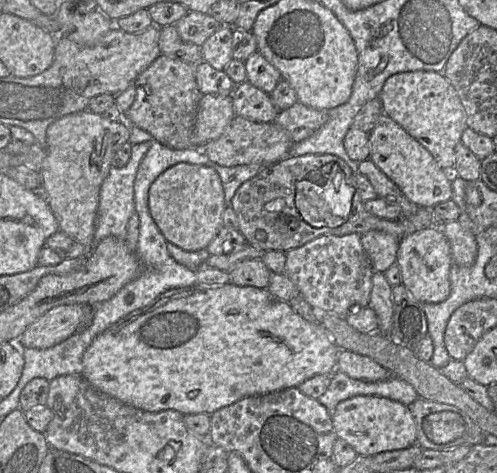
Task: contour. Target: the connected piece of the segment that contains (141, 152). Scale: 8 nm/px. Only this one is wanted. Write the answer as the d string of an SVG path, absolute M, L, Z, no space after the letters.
M142 142L132 145L132 153L128 163L121 168L111 167L108 176L103 181L97 211L95 228L95 242L99 242L107 237L114 237L124 241L127 235L128 222L135 213L134 207L134 181L139 164L151 146L151 142Z

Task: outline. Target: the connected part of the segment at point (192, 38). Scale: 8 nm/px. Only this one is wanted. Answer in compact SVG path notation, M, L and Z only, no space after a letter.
M188 12L174 23L181 39L202 48L205 41L223 25L207 13Z

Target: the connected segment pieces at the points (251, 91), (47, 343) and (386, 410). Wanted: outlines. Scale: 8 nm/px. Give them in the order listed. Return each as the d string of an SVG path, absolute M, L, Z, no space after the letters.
M248 81L236 85L231 97L235 116L254 122L274 122L280 112L273 105L269 94L251 85Z
M80 304L59 305L32 323L14 343L21 349L46 349L55 346L87 326L94 308Z
M354 396L340 402L331 418L337 437L347 442L359 456L373 456L417 444L416 423L408 406L385 397Z

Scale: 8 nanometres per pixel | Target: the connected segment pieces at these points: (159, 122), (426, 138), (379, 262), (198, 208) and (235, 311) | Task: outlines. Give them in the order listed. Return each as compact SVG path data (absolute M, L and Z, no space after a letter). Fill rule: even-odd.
M159 55L134 81L136 97L124 121L148 132L153 141L169 148L183 150L194 147L193 131L199 101L202 97L196 78L195 65Z
M408 71L387 78L379 94L383 113L426 148L443 170L453 171L455 147L467 126L465 108L443 72Z
M380 231L366 232L360 239L373 271L383 274L396 264L400 239Z
M179 163L164 171L151 184L148 206L151 217L167 242L185 251L199 251L206 250L223 227L223 212L227 204L220 176L213 167Z
M230 283L220 286L196 284L164 292L149 306L126 316L99 334L83 355L82 376L90 385L100 392L147 412L160 412L172 409L178 411L182 415L199 413L211 415L215 411L229 406L242 398L298 387L302 382L315 375L332 374L337 367L339 351L340 349L320 323L310 323L306 321L293 310L289 303L273 297L267 289L251 286L237 286ZM190 391L198 392L196 398L188 398L188 393Z

